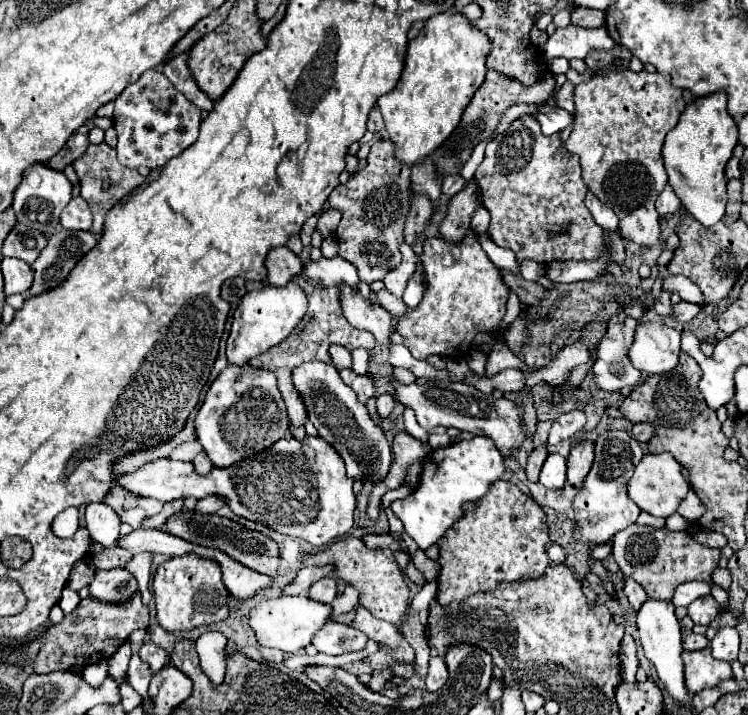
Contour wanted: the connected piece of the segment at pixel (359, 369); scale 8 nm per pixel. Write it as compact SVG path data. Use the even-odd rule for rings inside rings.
M363 347L357 348L351 352L353 359L352 369L359 375L364 375L369 367L370 355Z

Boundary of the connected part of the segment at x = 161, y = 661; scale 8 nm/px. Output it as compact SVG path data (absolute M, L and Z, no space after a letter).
M147 643L147 645L143 645L141 651L139 651L139 657L141 657L145 663L151 665L153 673L155 673L157 669L161 669L161 667L167 663L167 655L165 655L165 651L163 651L159 645L155 645L155 643Z

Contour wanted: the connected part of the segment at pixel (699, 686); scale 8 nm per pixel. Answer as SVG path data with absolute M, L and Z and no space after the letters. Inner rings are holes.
M711 649L701 651L685 651L685 685L691 695L703 691L705 687L717 687L721 681L731 679L731 665L727 661L719 661L711 655Z

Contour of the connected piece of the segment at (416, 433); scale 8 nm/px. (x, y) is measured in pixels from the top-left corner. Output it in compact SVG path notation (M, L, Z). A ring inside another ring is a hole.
M405 407L404 409L404 426L405 431L411 436L424 443L428 442L429 434L418 424L414 411L409 407Z

